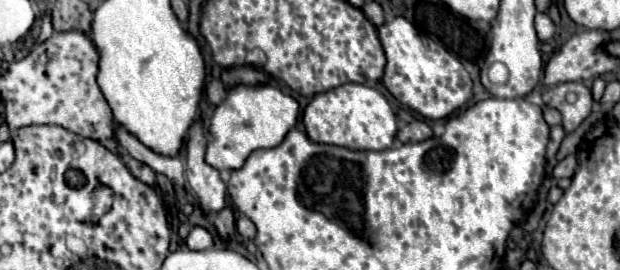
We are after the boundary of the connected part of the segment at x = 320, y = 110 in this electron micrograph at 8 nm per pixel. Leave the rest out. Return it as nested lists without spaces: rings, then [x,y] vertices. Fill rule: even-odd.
[[[342,84],[316,94],[302,112],[306,136],[316,144],[336,144],[352,150],[384,150],[396,140],[396,114],[388,100],[364,84]]]

